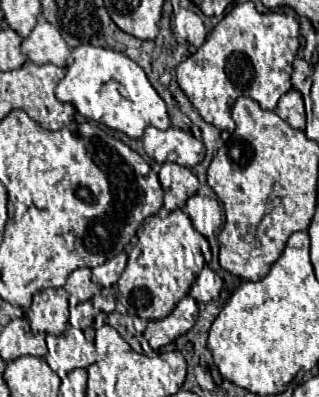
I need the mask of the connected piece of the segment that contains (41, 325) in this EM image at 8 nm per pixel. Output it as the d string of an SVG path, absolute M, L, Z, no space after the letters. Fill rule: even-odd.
M43 289L33 295L33 305L29 307L29 323L33 331L39 333L51 333L51 335L61 335L66 331L69 320L69 293L61 289Z

